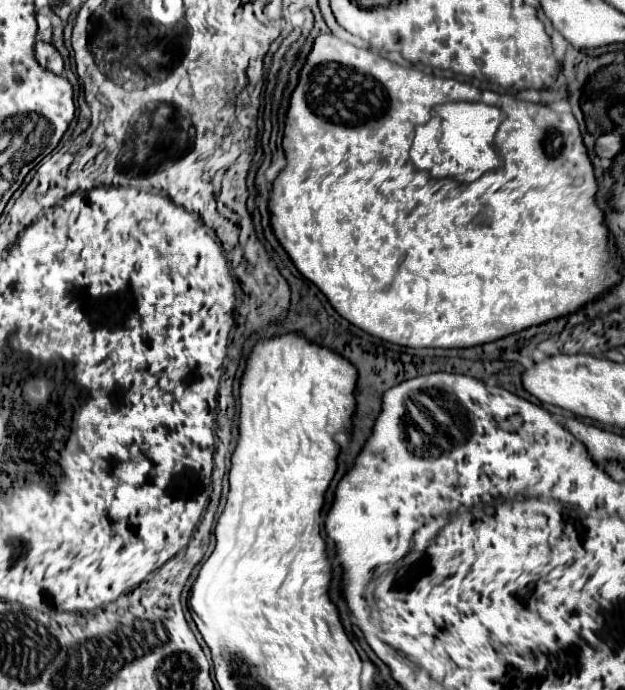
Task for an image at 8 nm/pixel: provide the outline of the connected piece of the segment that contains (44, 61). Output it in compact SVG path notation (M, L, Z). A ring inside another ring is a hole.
M37 42L35 44L35 60L41 68L45 68L57 76L63 72L63 58L59 56L59 52L51 44Z

